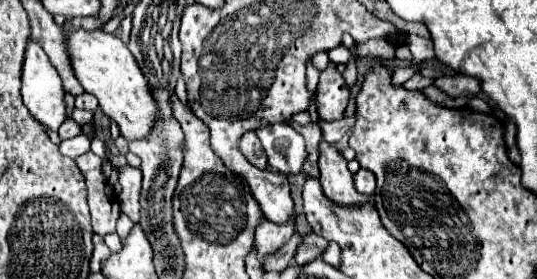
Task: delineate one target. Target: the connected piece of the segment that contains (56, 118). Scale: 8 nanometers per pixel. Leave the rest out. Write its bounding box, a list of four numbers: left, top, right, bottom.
[22,41,66,131]

